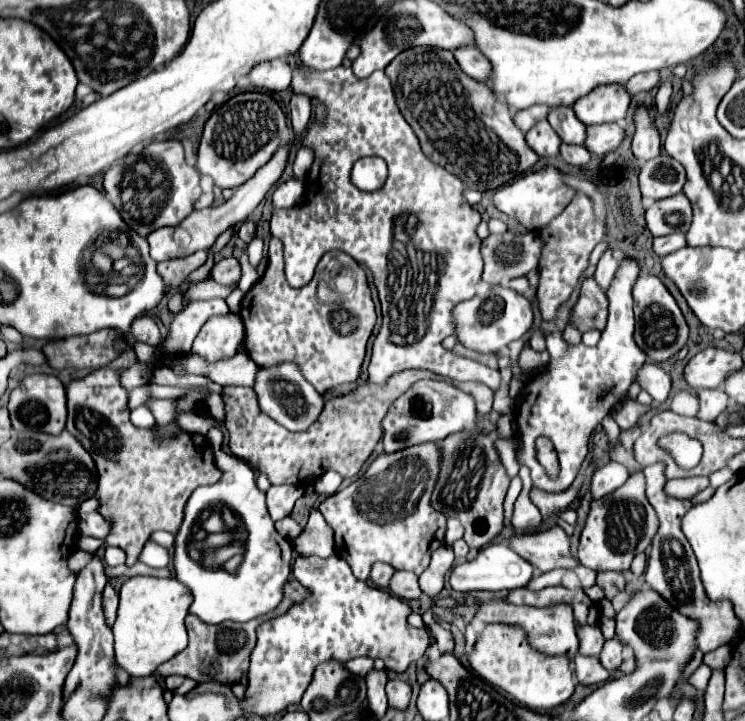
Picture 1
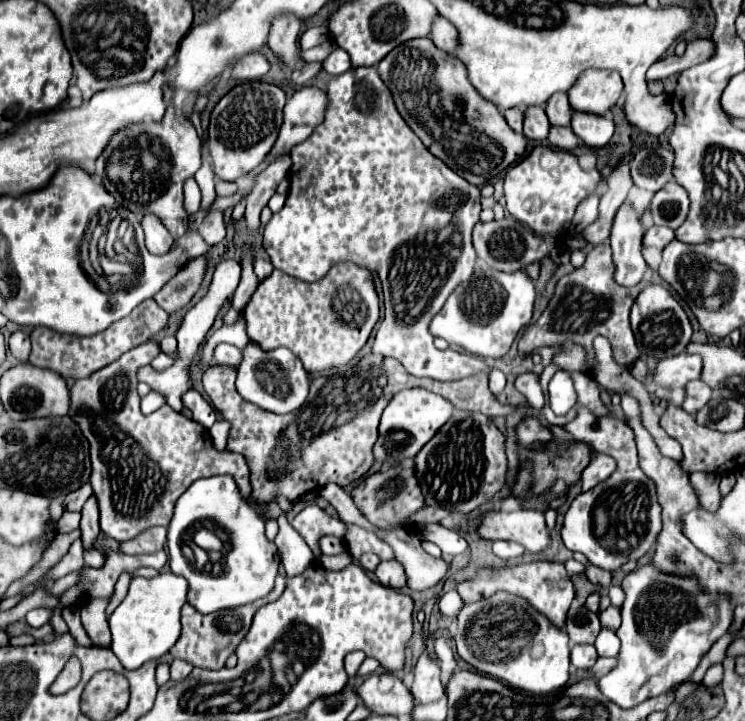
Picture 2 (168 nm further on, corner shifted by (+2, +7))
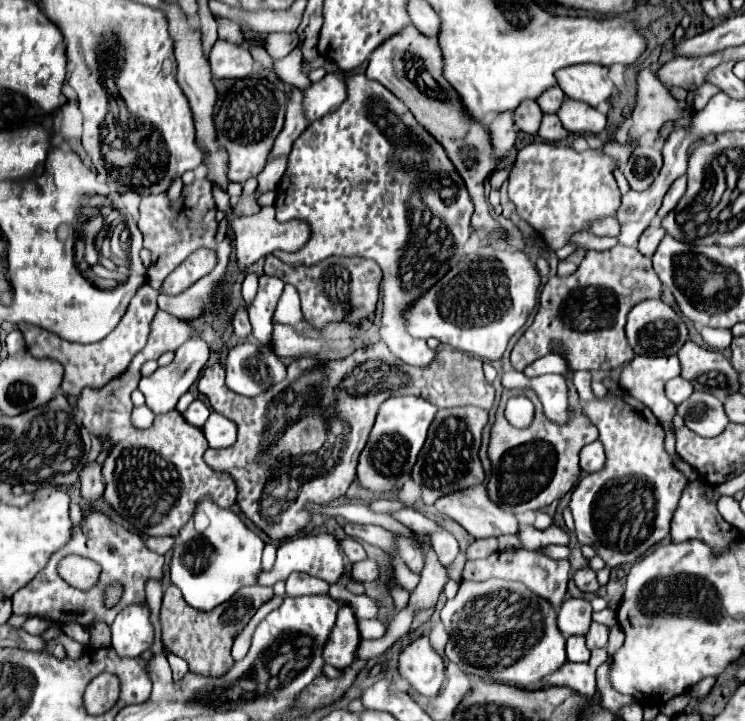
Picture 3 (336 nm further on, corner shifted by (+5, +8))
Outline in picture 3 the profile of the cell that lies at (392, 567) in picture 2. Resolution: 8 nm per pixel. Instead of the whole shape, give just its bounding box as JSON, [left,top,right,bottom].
[350,558,380,582]

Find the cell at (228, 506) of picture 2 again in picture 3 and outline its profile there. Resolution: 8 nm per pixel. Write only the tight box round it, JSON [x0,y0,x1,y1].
[170,498,264,610]

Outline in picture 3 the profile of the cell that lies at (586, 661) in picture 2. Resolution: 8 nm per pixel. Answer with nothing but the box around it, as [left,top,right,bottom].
[566,636,590,662]

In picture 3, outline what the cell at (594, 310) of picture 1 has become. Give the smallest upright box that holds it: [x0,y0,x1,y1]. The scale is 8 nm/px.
[510,244,662,372]

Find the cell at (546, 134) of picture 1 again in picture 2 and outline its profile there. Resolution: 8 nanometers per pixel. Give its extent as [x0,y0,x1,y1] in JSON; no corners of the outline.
[523,107,549,143]

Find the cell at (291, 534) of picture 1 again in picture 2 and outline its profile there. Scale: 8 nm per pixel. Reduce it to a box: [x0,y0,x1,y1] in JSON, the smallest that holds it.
[291,505,345,559]

